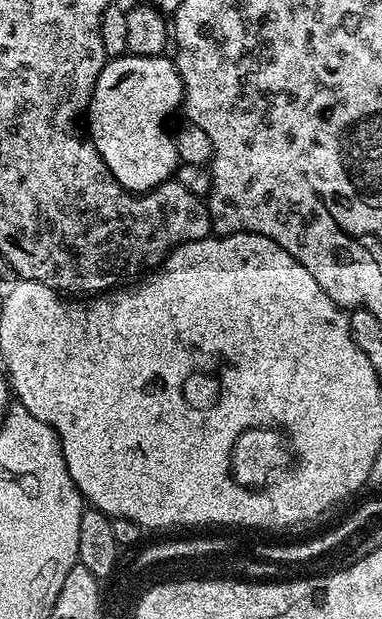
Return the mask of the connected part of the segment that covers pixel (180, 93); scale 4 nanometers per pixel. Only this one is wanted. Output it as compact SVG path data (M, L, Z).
M167 55L158 56L113 56L105 63L98 74L98 82L94 82L92 97L86 113L86 131L94 142L102 162L114 174L114 178L127 192L137 194L151 193L153 188L173 179L178 167L176 155L176 137L168 132L168 119L184 103L184 83L176 69L175 59Z

